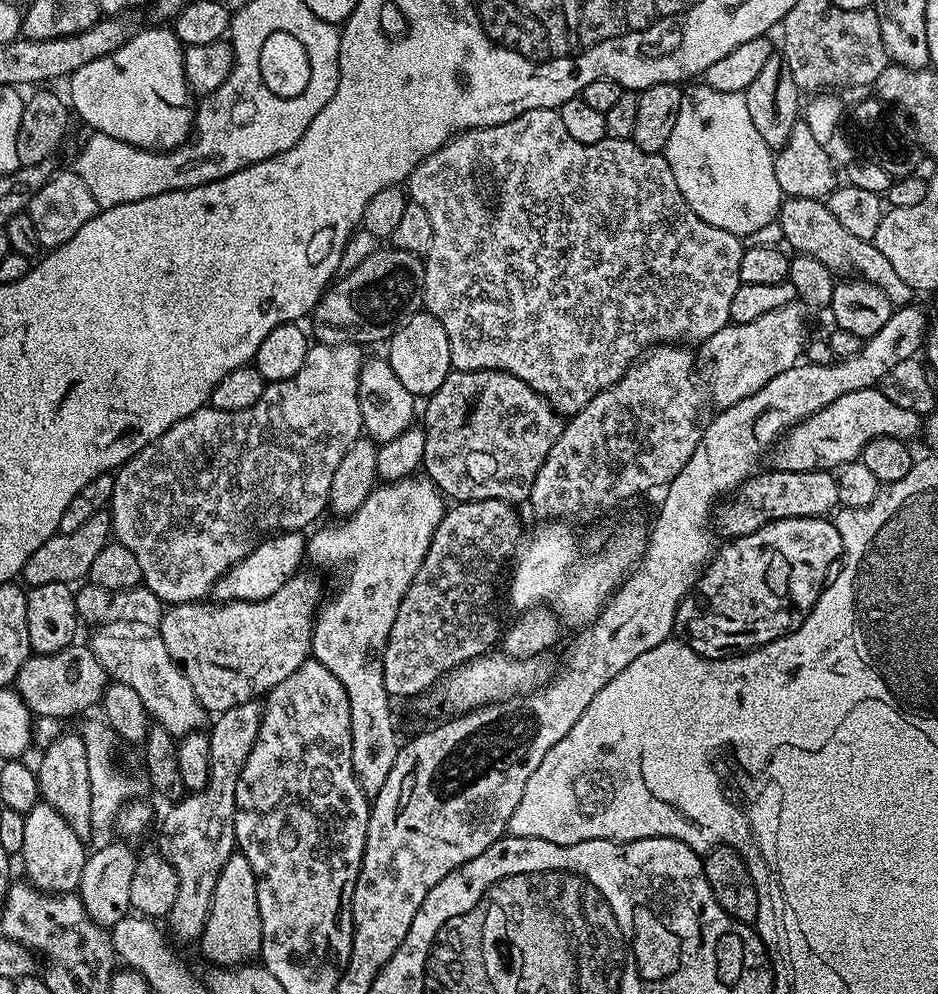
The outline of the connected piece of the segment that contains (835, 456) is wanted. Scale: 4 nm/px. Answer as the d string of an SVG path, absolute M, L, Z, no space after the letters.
M879 387L854 390L850 394L842 394L835 402L830 402L822 410L818 410L810 418L800 421L789 428L771 449L771 467L777 472L819 472L821 470L836 470L839 464L859 461L862 450L874 438L894 438L895 440L911 441L911 436L919 437L922 432L922 417L914 410L902 410L895 402L890 402Z

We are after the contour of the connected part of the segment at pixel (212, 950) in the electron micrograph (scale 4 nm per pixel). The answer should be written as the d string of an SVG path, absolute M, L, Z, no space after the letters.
M240 851L232 853L232 857L222 866L218 874L218 882L214 882L212 905L206 918L206 926L198 941L200 952L209 960L208 964L217 968L230 968L255 961L260 955L262 946L262 914L258 914L258 886L254 878L254 870L250 870L250 862Z

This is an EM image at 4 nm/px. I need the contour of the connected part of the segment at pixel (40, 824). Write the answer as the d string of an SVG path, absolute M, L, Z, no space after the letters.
M46 803L35 804L24 813L26 830L23 831L22 850L19 859L24 859L27 883L33 884L39 892L76 892L80 887L82 866L88 861L89 853L84 852L85 841L70 830L70 822Z

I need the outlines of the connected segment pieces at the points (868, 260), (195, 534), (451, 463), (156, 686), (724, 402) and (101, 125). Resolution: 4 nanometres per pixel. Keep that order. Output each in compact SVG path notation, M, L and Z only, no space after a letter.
M789 196L780 205L778 223L782 226L784 244L793 253L818 258L818 262L822 262L822 266L826 266L834 274L855 274L859 279L878 286L878 290L882 290L882 294L886 294L886 298L890 298L890 302L894 306L913 303L912 288L906 286L906 282L902 282L902 278L898 278L894 266L890 266L890 262L886 262L882 250L878 250L876 243L862 238L854 238L854 234L850 234L850 230L846 230L842 226L842 222L838 222L838 218L834 218L834 214L830 214L824 200Z
M313 343L308 349L306 359L302 362L298 374L294 378L285 380L273 380L265 387L262 398L254 402L252 408L246 410L218 410L211 406L205 406L174 422L170 430L166 430L154 442L150 442L141 452L136 452L130 459L114 473L114 494L110 511L112 513L112 530L115 539L134 558L138 558L138 566L142 570L143 587L150 589L165 605L190 604L200 602L204 596L215 589L218 581L227 574L238 562L246 558L256 549L261 540L275 536L282 532L300 532L307 524L315 525L323 512L328 508L328 495L330 494L330 481L334 478L334 470L338 470L338 462L346 455L346 450L354 446L354 442L361 439L360 432L366 424L366 417L358 406L358 382L360 381L360 368L366 359L362 354L359 344L321 344Z
M453 370L449 372L446 382L442 382L442 386L438 386L438 390L434 390L434 394L427 397L425 404L428 405L425 408L423 405L422 408L422 416L424 412L422 427L426 434L426 454L424 455L422 468L428 479L452 502L501 500L513 506L520 506L520 503L523 505L534 486L534 478L538 478L538 470L542 470L542 462L546 462L546 454L550 454L550 450L554 450L554 442L558 442L565 425L560 413L552 409L546 398L542 398L533 388L526 386L526 382L522 382L522 378L514 378L514 374L509 372L495 372L494 370L458 372Z
M110 622L101 624L90 639L94 658L103 666L113 681L134 686L134 691L142 698L149 717L162 725L174 738L183 738L205 727L206 713L194 694L194 686L186 674L170 658L166 642L162 642L159 631L151 624L142 622Z
M793 302L754 318L754 322L734 324L729 322L718 334L703 341L704 356L708 359L708 384L706 392L717 409L734 406L742 398L750 398L754 390L762 390L770 378L778 378L782 370L790 370L805 351L803 304Z
M168 26L152 27L156 28L141 27L110 56L94 58L94 62L86 62L86 66L72 73L67 81L69 84L66 96L70 101L71 111L75 115L77 112L92 127L93 133L101 132L135 148L159 152L177 148L188 139L194 128L194 96L184 76L184 48L175 31Z

